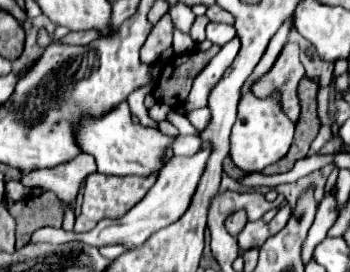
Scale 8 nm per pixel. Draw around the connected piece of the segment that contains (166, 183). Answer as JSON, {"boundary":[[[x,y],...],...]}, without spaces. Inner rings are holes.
{"boundary":[[[202,142],[200,152],[196,152],[194,156],[186,156],[186,158],[184,156],[174,156],[172,162],[168,162],[160,170],[160,176],[158,176],[156,184],[150,188],[150,192],[146,194],[146,198],[142,198],[140,204],[136,204],[126,216],[122,216],[118,220],[102,220],[88,234],[76,234],[76,232],[66,232],[62,228],[44,226],[44,228],[40,228],[40,230],[36,230],[32,234],[32,240],[34,242],[56,242],[56,244],[64,244],[64,242],[72,242],[72,240],[80,238],[84,244],[96,246],[96,248],[106,246],[106,244],[122,244],[126,248],[138,248],[156,230],[160,230],[164,226],[170,226],[172,222],[176,222],[184,214],[184,210],[188,210],[188,202],[192,200],[192,194],[194,194],[194,190],[198,186],[200,174],[204,172],[208,154],[210,154],[210,146],[208,146],[208,142]]]}

